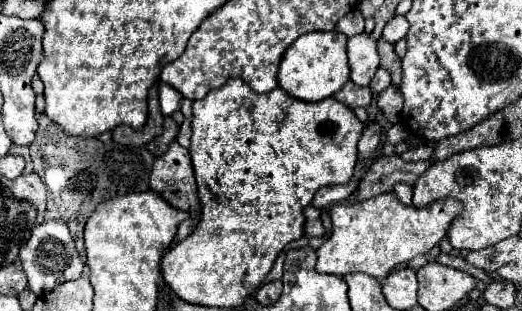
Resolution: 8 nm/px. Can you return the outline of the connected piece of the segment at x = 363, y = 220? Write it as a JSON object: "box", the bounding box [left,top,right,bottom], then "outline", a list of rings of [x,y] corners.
{"box":[317,192,461,280],"outline":[[[389,192],[365,202],[331,206],[333,232],[325,244],[317,248],[317,272],[345,276],[349,272],[363,272],[383,280],[397,266],[427,254],[447,234],[447,228],[461,212],[461,202],[453,198],[437,200],[427,208],[407,208]]]}

